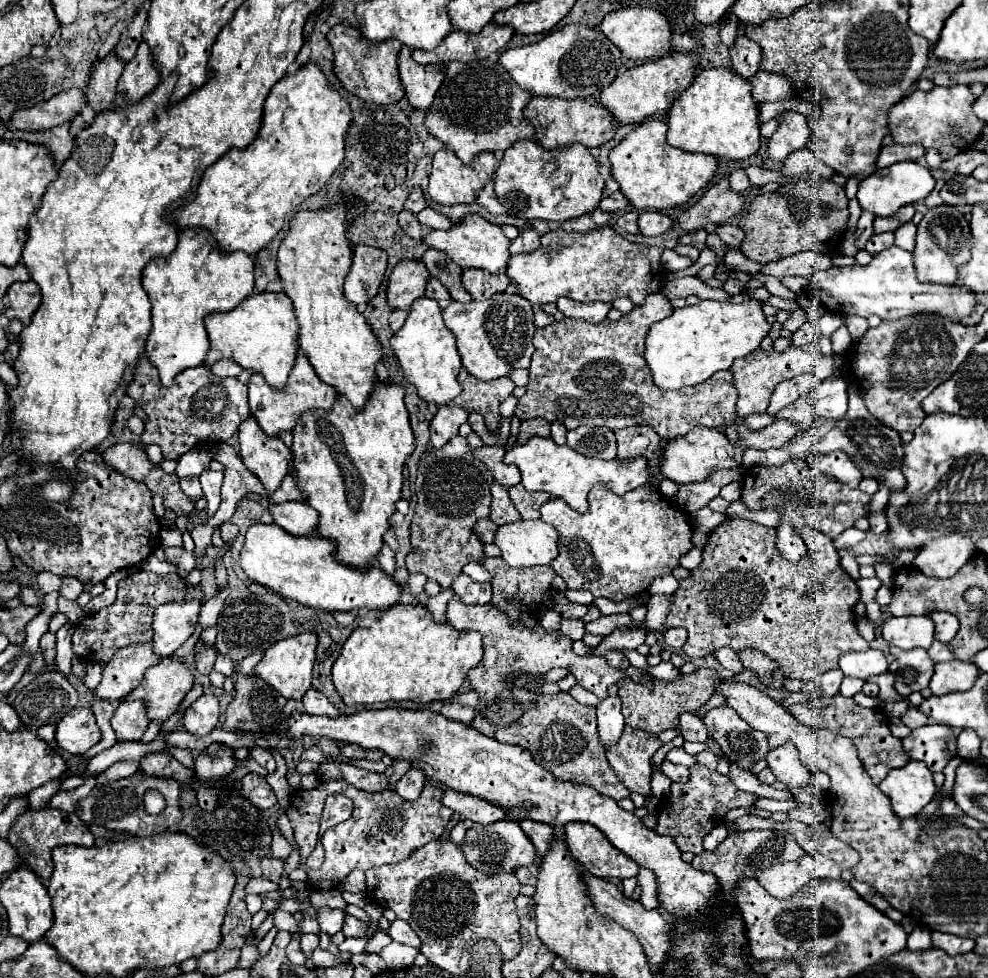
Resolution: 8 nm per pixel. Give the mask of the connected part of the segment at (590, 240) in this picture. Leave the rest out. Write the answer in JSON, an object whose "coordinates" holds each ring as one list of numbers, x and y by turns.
{"coordinates":[[598,227,588,233,566,233,558,229,542,235,538,251,512,255,506,275,516,285,518,295,528,299,534,309,544,303,556,303,558,297,570,297,580,303,628,297,636,305,642,305,646,295,662,283,660,255,660,247,630,243,610,227]]}

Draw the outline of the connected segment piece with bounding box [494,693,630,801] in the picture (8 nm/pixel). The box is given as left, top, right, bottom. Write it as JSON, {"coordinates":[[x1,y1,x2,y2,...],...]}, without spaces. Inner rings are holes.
{"coordinates":[[568,693,558,695,542,695,538,703,508,729,498,729,494,735,500,743,516,743,532,753,538,765,552,771,558,779,576,781,592,785,596,791,612,797,614,801,624,799,630,791,622,785,616,773,610,769,606,761,606,749,600,745,598,729,596,729,596,709,580,705]]}

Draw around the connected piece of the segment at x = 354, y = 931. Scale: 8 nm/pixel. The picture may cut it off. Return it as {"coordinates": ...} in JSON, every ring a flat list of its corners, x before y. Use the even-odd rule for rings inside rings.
{"coordinates":[[346,913,346,919,344,919,344,929,342,929,342,933,346,935,346,937,360,937,360,935,364,935,366,933,366,923,362,923,362,921,358,921,356,917,352,917,352,915,348,915]]}

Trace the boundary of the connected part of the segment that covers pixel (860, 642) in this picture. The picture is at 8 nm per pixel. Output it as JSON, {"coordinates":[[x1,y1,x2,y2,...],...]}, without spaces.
{"coordinates":[[726,519,718,525,708,537,702,563,692,569,688,579,680,581,678,591,672,595,672,605,664,621,664,629,688,629,688,641,682,647,688,657,706,657,720,647,730,647,734,651,752,647,772,657,790,679,812,681,820,673,838,667,838,657,842,653,868,649,868,643,856,631,854,605,860,593,856,581,842,569,832,539,811,527,801,528,799,534,808,545,808,553,802,561,790,563,782,559,776,549,774,529,746,519]]}

